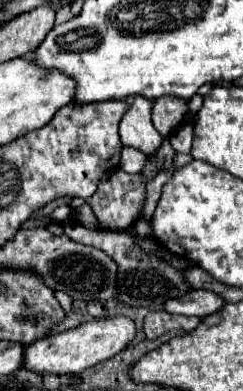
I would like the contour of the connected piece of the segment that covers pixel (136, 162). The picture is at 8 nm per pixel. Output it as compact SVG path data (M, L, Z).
M129 147L123 149L123 153L121 153L121 169L123 171L135 175L141 171L143 165L145 165L145 157L139 155L137 149L129 149Z

